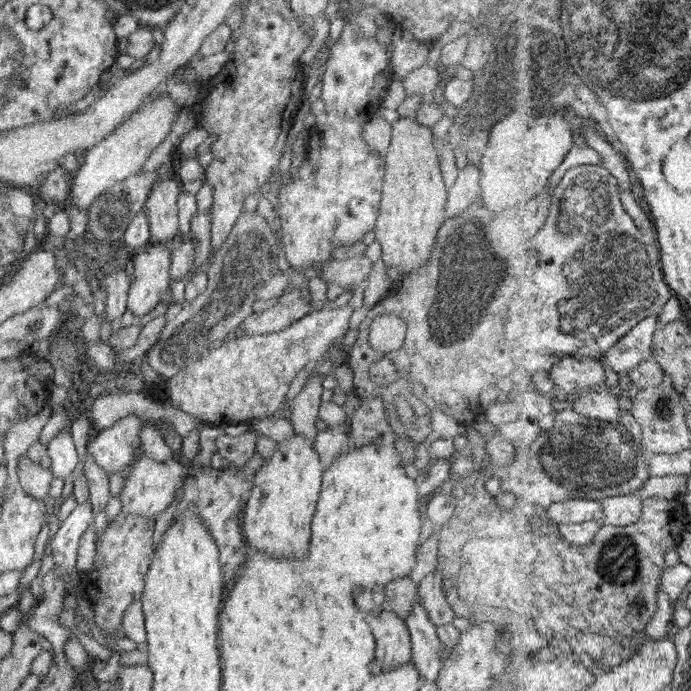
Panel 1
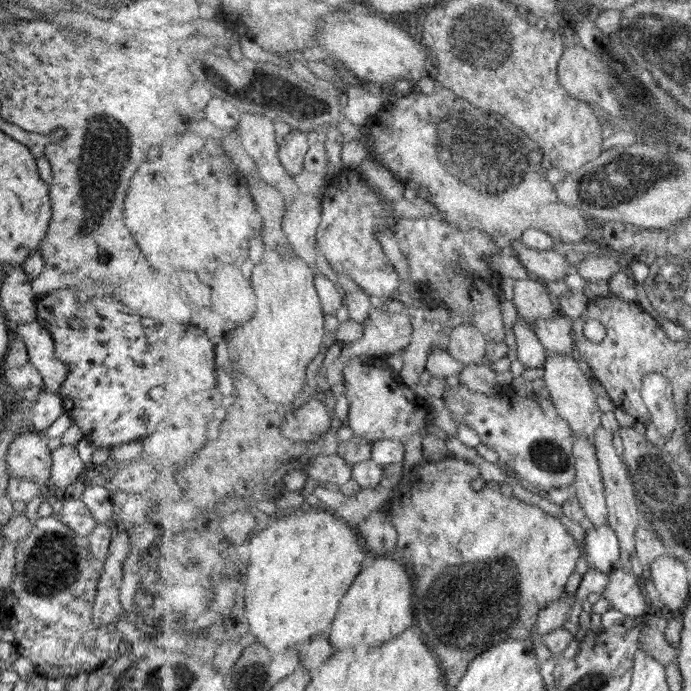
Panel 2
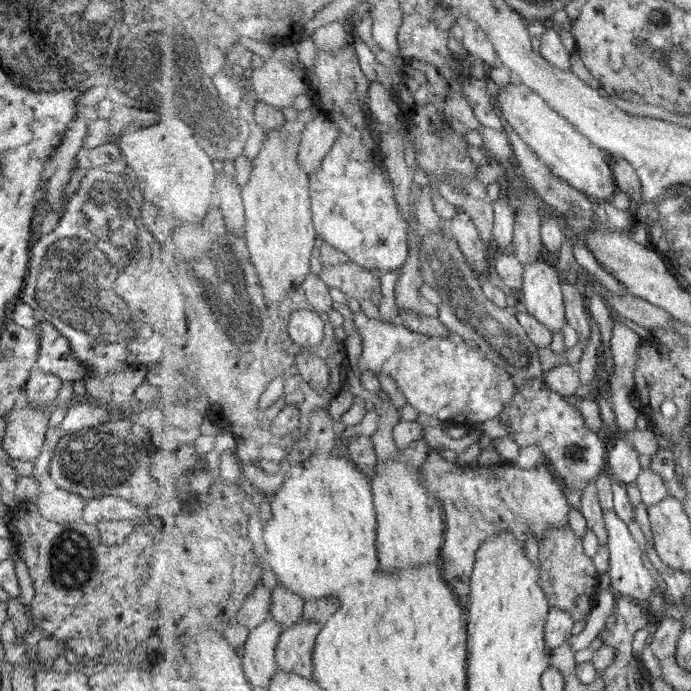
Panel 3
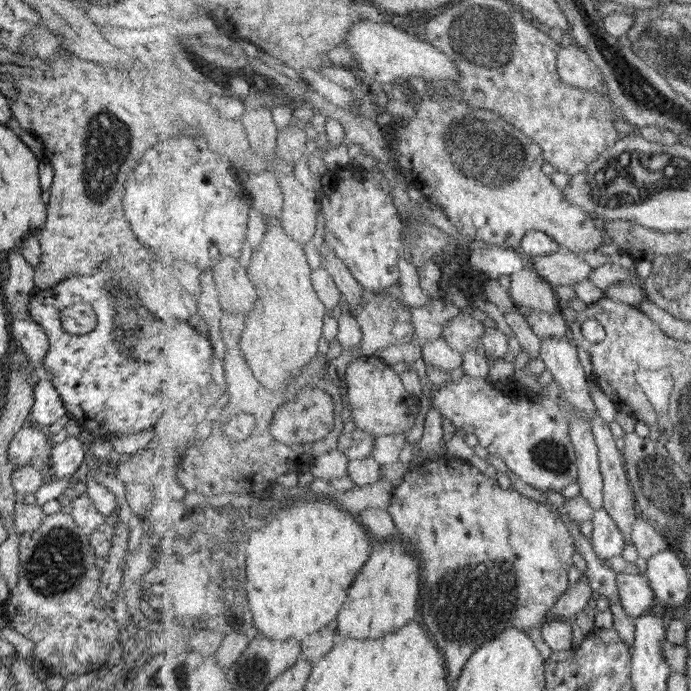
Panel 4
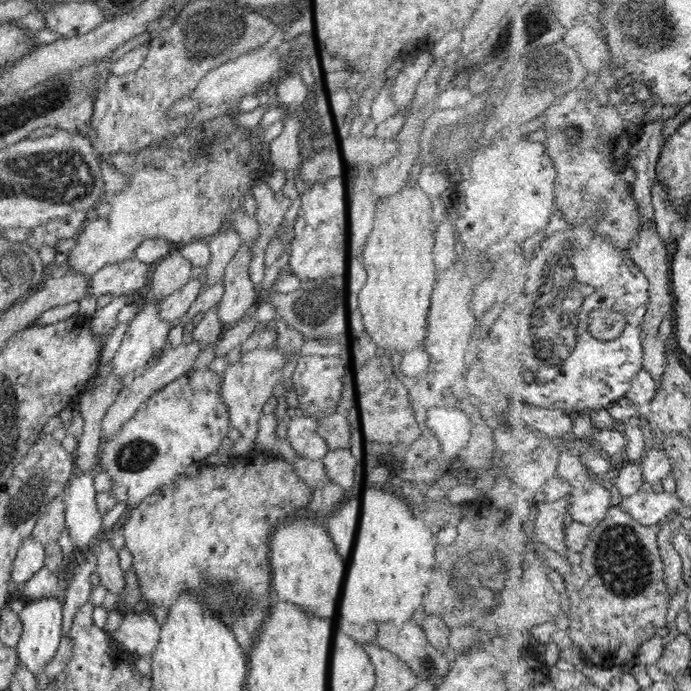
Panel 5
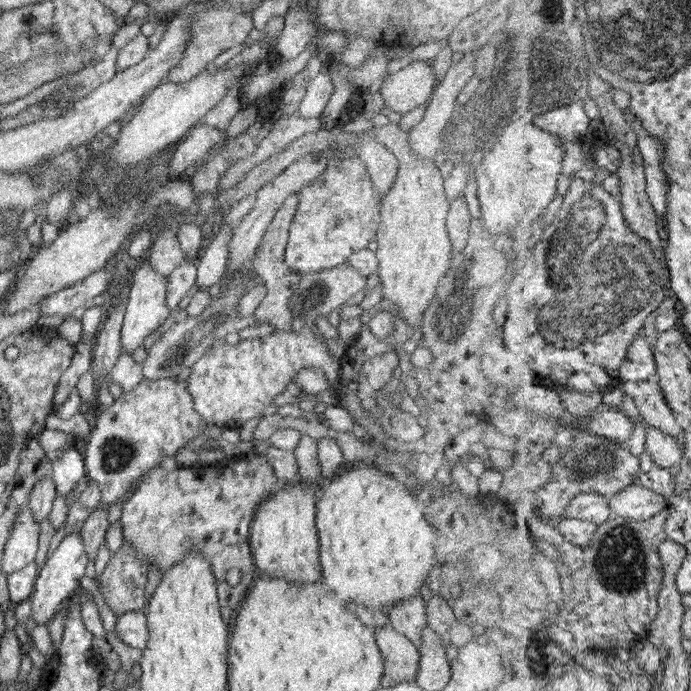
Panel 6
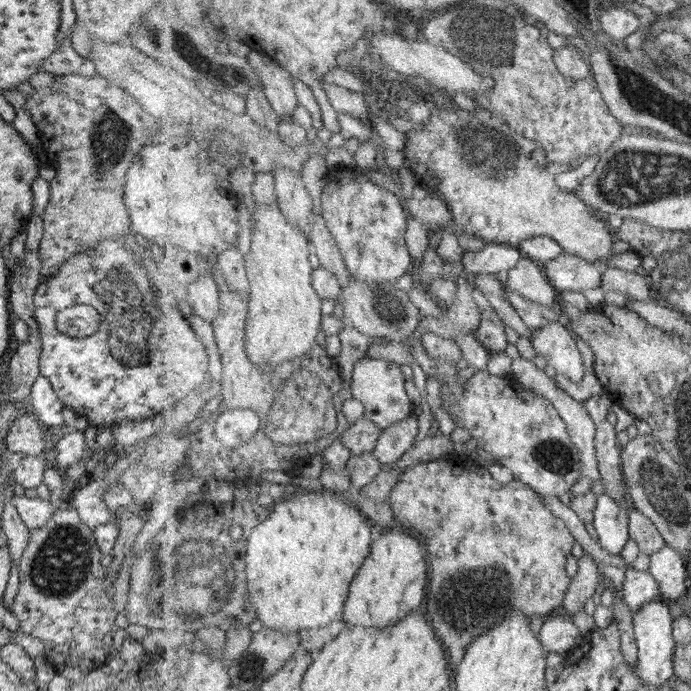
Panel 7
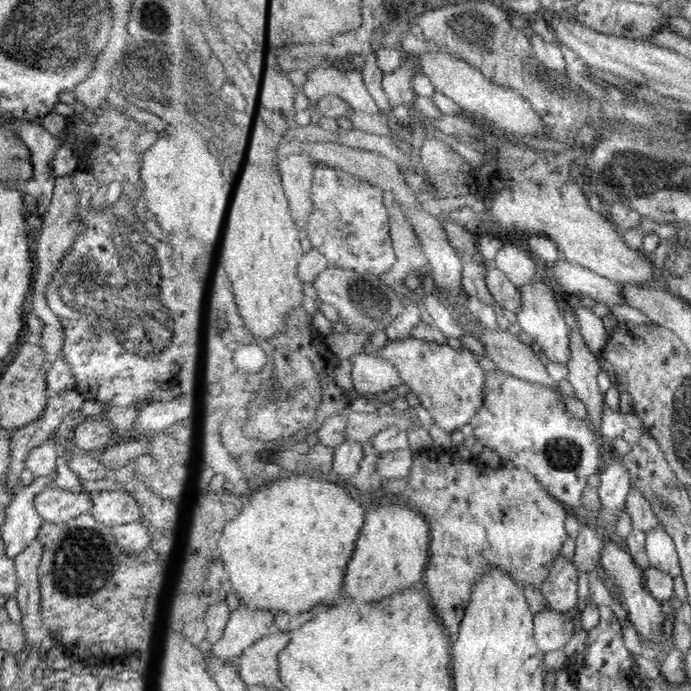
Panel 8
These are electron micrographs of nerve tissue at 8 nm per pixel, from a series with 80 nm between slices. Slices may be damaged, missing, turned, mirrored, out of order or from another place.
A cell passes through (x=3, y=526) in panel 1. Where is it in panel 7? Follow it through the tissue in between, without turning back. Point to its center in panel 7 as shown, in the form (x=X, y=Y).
(x=667, y=565)

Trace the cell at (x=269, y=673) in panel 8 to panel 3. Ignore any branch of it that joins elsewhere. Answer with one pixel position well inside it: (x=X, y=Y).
(x=296, y=649)

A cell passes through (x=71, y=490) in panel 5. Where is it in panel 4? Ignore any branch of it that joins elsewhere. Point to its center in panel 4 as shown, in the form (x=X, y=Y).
(x=609, y=541)

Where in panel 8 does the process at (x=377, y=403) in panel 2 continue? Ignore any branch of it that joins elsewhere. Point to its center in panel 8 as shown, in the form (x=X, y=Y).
(x=372, y=374)

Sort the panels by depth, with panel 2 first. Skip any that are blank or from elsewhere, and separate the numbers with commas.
2, 4, 7, 5, 8, 6, 3, 1

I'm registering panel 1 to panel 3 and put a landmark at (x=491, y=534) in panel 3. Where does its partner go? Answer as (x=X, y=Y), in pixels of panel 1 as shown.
(x=199, y=534)

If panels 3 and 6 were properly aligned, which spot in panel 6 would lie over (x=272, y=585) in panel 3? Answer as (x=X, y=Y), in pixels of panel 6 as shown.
(x=418, y=585)

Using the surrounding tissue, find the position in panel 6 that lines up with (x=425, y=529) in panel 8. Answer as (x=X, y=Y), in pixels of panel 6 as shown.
(x=257, y=530)

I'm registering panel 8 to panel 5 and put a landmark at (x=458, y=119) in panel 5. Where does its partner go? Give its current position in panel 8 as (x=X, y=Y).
(x=233, y=121)

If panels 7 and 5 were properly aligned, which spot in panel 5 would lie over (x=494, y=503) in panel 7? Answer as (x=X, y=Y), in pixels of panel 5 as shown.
(x=205, y=503)

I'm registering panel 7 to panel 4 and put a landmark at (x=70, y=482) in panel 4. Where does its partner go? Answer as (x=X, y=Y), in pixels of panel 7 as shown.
(x=70, y=482)

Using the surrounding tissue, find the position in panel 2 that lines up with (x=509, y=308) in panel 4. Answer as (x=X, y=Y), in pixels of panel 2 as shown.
(x=509, y=308)

